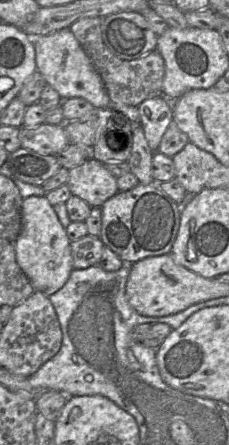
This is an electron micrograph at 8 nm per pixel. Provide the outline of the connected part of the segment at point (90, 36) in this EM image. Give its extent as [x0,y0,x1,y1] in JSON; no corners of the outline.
[69,18,165,107]

